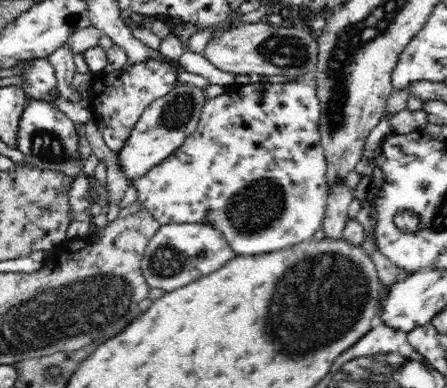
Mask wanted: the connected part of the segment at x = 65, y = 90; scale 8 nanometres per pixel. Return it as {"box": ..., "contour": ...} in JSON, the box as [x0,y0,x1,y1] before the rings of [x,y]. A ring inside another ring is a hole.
{"box":[47,43,82,103],"contour":[[[64,43],[62,47],[56,49],[47,59],[55,70],[58,79],[58,92],[70,103],[82,101],[81,95],[73,87],[74,77],[77,72],[76,65],[73,61],[74,52]]]}

